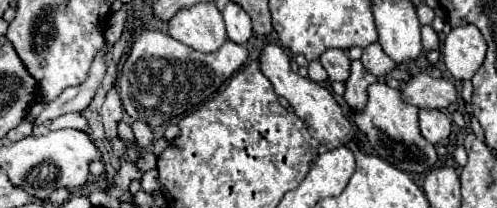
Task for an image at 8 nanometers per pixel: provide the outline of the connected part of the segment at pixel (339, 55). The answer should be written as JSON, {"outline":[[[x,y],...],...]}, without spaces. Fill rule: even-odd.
{"outline":[[[327,49],[321,55],[321,65],[329,73],[329,81],[341,81],[345,83],[351,71],[351,59],[347,57],[347,51],[343,49]]]}

